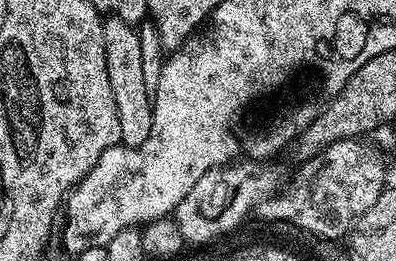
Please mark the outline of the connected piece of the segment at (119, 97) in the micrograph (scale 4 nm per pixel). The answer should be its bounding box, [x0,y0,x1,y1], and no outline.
[103,16,154,146]

